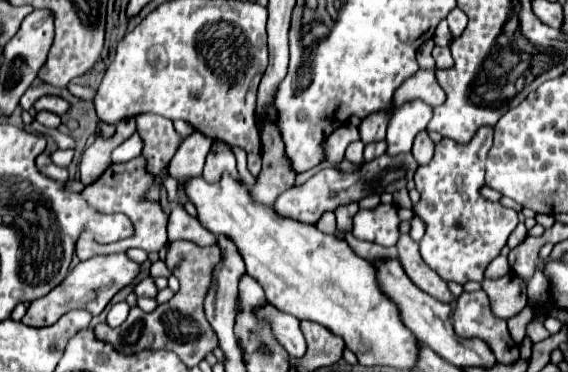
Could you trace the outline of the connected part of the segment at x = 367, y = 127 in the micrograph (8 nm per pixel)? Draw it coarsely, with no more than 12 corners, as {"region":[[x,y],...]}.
{"region":[[389,113],[365,117],[359,127],[361,141],[385,139]]}

